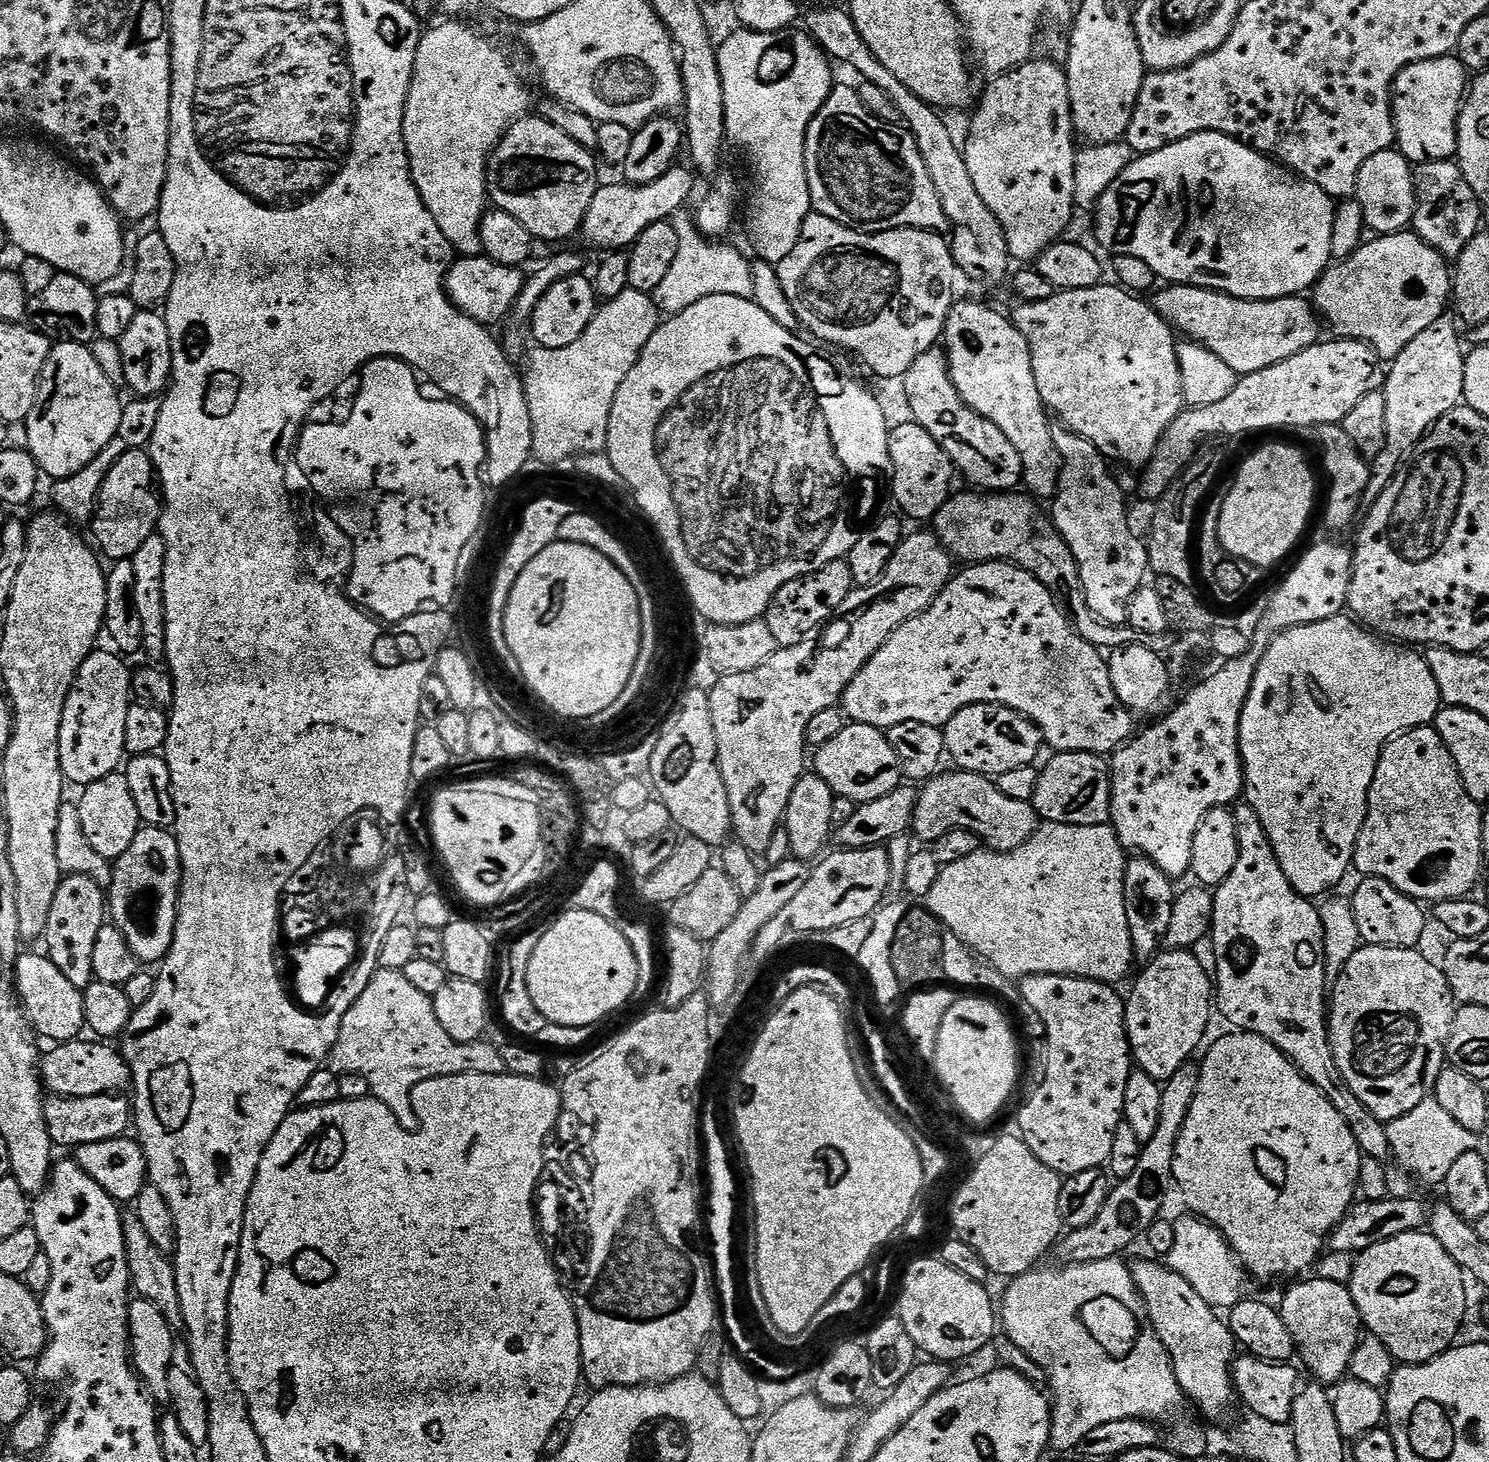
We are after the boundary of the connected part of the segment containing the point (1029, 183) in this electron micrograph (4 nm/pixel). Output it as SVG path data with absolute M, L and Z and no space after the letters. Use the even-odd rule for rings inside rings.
M1033 58L995 77L991 83L972 116L968 137L962 140L966 170L970 170L974 190L982 194L982 202L990 206L994 218L998 218L1002 226L1007 255L1011 259L1013 256L1016 260L1024 260L1020 262L1034 262L1067 233L1064 231L1072 220L1072 212L1077 211L1074 166L1078 140L1072 127L1068 75L1059 63Z

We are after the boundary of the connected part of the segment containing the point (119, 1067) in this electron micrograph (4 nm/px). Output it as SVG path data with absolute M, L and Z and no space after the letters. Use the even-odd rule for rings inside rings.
M77 1038L66 1040L55 1045L52 1053L43 1057L40 1065L42 1083L49 1093L57 1096L90 1098L120 1094L131 1085L132 1071L124 1061L123 1051L111 1048L111 1043L97 1042L95 1039Z

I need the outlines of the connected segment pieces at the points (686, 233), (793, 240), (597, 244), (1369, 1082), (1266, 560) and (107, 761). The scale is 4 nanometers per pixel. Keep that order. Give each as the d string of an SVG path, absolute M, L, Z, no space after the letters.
M695 219L671 221L674 230L679 232L678 254L670 266L670 274L662 278L662 283L650 294L657 310L665 317L678 316L682 310L695 308L698 302L711 300L714 294L730 294L737 300L752 300L754 278L749 257L734 250L728 253L724 242L713 242L703 235L696 226Z
M741 27L739 31L730 33L724 41L721 39L716 54L726 110L724 135L748 155L752 172L756 175L756 189L748 204L748 240L756 251L755 259L778 266L794 250L794 246L798 246L802 226L813 211L804 147L810 122L832 93L833 65L807 31L751 32L746 27Z
M673 166L669 172L662 174L662 178L658 178L658 182L649 184L601 183L590 202L590 210L586 210L586 218L579 235L584 236L585 242L592 248L631 249L642 230L646 230L646 226L654 226L654 222L663 220L671 221L677 215L676 211L691 198L693 173L687 167L680 167Z
M1370 944L1360 947L1354 954L1354 958L1350 958L1350 962L1346 962L1342 974L1330 988L1328 1037L1332 1043L1332 1053L1338 1062L1338 1070L1342 1070L1342 1078L1346 1078L1350 1090L1354 1090L1354 1094L1358 1098L1362 1098L1362 1102L1366 1102L1366 1110L1370 1110L1380 1120L1387 1122L1394 1118L1402 1118L1402 1114L1414 1110L1414 1106L1418 1106L1418 1102L1427 1100L1433 1095L1438 1082L1438 1074L1446 1067L1446 1049L1457 1007L1443 967L1437 961L1435 964L1434 961L1427 960L1416 948L1387 948Z
M1284 444L1260 448L1245 458L1232 489L1227 489L1218 522L1222 546L1245 565L1268 568L1299 542L1315 500L1316 480L1294 449Z
M94 650L82 662L62 710L60 761L69 785L87 786L98 782L98 778L117 771L126 760L126 714L134 696L133 673L115 651L100 651Z

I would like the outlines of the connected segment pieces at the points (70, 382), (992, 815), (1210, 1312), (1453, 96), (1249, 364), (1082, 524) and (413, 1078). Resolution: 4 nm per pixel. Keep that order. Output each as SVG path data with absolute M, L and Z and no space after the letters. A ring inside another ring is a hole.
M66 339L53 343L40 375L40 386L36 390L32 413L26 421L29 428L27 450L45 477L52 476L53 481L70 478L72 474L77 474L84 467L90 466L90 462L93 462L102 450L106 450L107 443L118 434L125 407L116 392L119 392L117 385L112 384L110 378L106 378L106 374L102 374L89 345L75 344L73 340Z
M951 771L933 776L919 789L911 826L918 839L935 842L944 832L961 828L980 837L989 849L1009 852L1022 846L1036 833L1038 817L1031 803L1006 798L989 777L978 772Z
M1159 1259L1140 1260L1131 1265L1132 1277L1144 1300L1150 1322L1172 1359L1178 1386L1196 1403L1208 1422L1220 1422L1232 1412L1238 1397L1232 1386L1232 1361L1238 1352L1228 1321L1190 1286L1182 1274ZM1160 1263L1160 1264L1159 1264ZM1217 1312L1217 1313L1216 1313ZM1219 1314L1221 1316L1219 1316Z
M1455 55L1407 64L1392 84L1392 117L1396 127L1395 147L1415 166L1428 160L1452 160L1460 105L1470 84L1470 73Z
M1173 284L1162 288L1155 293L1157 314L1173 325L1177 333L1185 332L1189 341L1215 352L1238 377L1286 362L1286 358L1302 354L1302 350L1321 339L1321 317L1313 301L1300 294L1289 294L1277 300L1243 300L1227 292L1215 292L1194 284Z
M1063 426L1053 427L1054 446L1058 446L1058 454L1060 455L1060 485L1056 491L1054 499L1051 501L1052 512L1050 511L1050 519L1060 532L1060 536L1070 546L1070 554L1074 554L1074 558L1078 562L1078 570L1082 578L1082 590L1086 590L1086 602L1090 606L1090 610L1096 615L1097 620L1104 620L1107 624L1127 625L1128 607L1134 598L1134 594L1145 583L1144 575L1149 575L1148 566L1148 545L1143 539L1136 537L1136 532L1132 529L1132 524L1128 521L1128 504L1124 501L1124 492L1120 489L1118 481L1112 477L1109 461L1100 453L1098 446L1094 446L1094 442L1090 442L1086 438L1082 438L1076 432L1071 432L1069 428Z
M376 970L368 980L368 985L360 992L360 997L342 1012L342 1026L338 1030L338 1038L332 1047L330 1068L335 1073L349 1072L362 1074L366 1082L370 1082L370 1093L375 1099L382 1101L398 1118L398 1122L406 1130L416 1131L416 1111L412 1108L412 1091L414 1086L439 1076L454 1074L505 1074L508 1072L506 1062L502 1058L497 1045L460 1044L446 1030L442 1030L442 1022L438 1022L438 1014L434 1014L432 997L422 994L411 982L406 982L403 972L386 972Z

